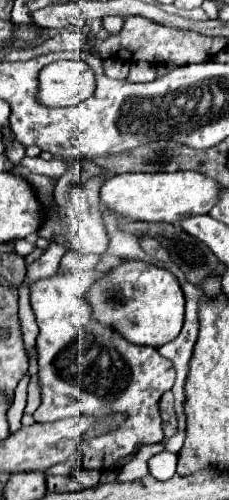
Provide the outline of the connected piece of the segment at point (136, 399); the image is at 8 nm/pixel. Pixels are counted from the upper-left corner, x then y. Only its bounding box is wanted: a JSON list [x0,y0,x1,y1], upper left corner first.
[31,271,175,471]

